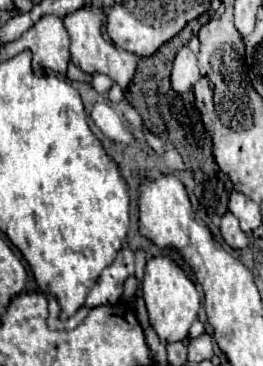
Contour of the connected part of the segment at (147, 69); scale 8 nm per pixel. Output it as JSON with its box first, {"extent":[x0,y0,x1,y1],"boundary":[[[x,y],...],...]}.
{"extent":[125,20,201,136],"boundary":[[[195,20],[195,22],[187,24],[185,30],[181,30],[175,38],[171,38],[171,42],[165,42],[153,56],[145,56],[145,58],[141,58],[141,60],[139,60],[139,66],[137,66],[137,72],[135,72],[135,78],[133,78],[133,82],[131,82],[131,86],[129,86],[131,94],[125,92],[125,96],[131,98],[133,108],[141,114],[143,124],[145,124],[155,136],[161,136],[161,134],[165,132],[165,124],[163,124],[163,120],[161,120],[157,102],[159,102],[159,96],[165,94],[165,92],[171,88],[169,76],[171,76],[171,66],[173,66],[175,54],[177,54],[177,50],[179,50],[181,46],[185,46],[185,44],[189,42],[189,38],[193,36],[193,28],[195,28],[199,22],[201,22],[201,20]]]}

